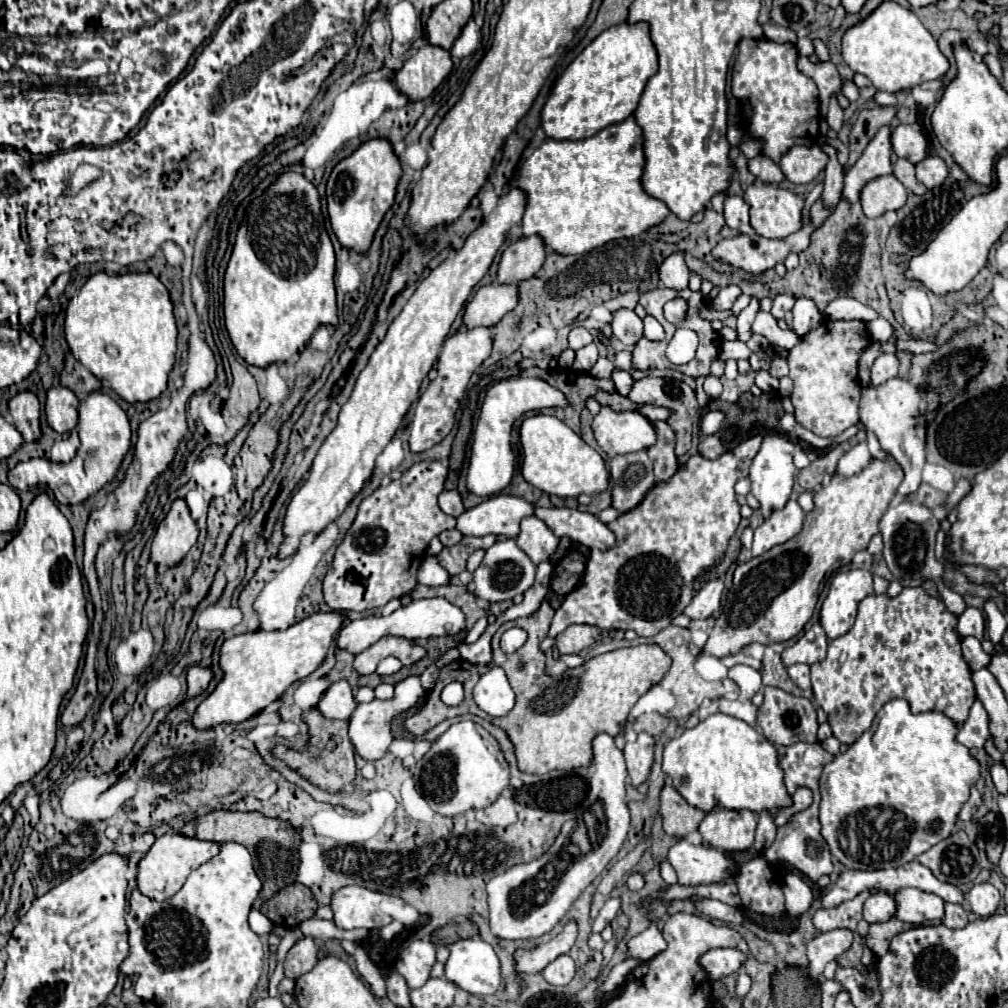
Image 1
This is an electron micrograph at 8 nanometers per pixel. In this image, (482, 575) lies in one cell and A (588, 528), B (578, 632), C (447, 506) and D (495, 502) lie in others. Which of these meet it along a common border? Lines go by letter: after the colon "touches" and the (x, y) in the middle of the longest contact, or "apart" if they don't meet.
A: apart
B: apart
C: apart
D: touches (508, 537)

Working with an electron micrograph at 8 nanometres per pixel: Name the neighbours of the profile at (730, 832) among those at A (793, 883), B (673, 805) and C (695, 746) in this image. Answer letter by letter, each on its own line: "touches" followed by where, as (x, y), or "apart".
A: apart
B: touches (701, 821)
C: touches (733, 809)

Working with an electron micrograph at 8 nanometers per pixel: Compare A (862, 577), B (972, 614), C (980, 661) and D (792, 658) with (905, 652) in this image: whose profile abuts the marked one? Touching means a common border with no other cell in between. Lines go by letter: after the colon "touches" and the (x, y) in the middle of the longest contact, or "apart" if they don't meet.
A: touches (854, 619)
B: touches (957, 628)
C: touches (963, 656)
D: touches (825, 656)

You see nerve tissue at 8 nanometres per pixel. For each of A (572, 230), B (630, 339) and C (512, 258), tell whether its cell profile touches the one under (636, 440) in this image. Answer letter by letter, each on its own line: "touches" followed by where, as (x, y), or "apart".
A: apart
B: apart
C: apart

